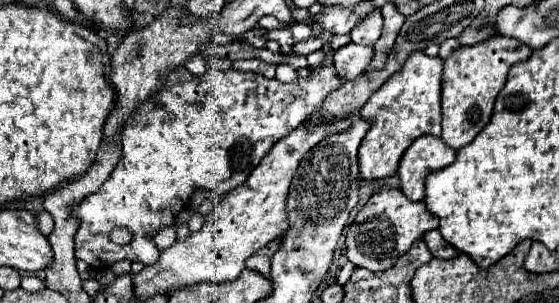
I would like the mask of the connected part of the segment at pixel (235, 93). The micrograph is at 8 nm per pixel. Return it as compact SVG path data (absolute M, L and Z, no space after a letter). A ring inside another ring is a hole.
M332 56L324 58L320 74L312 72L310 78L298 78L290 84L234 68L224 72L209 69L204 76L194 76L184 66L172 70L158 96L146 102L142 110L136 110L134 118L130 118L126 124L126 130L122 132L122 158L112 170L110 178L98 188L98 192L74 204L72 214L80 220L74 238L76 258L88 262L88 266L96 270L106 270L114 262L126 258L130 262L154 264L160 252L150 236L162 226L174 222L174 218L189 206L194 190L204 186L216 194L226 194L230 188L246 182L248 174L260 164L270 148L280 138L296 130L310 114L310 110L316 110L316 106L320 106L320 102L324 102L324 98L340 84L342 80L334 74L332 68ZM114 228L130 230L132 240L126 246L114 244L110 240L110 232Z

